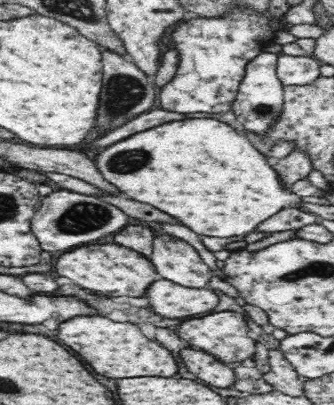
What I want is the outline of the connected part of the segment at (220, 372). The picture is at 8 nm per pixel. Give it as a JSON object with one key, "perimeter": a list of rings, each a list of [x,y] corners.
{"perimeter":[[[186,347],[181,357],[189,372],[203,384],[221,389],[233,388],[236,375],[233,369],[210,356],[203,350]]]}

